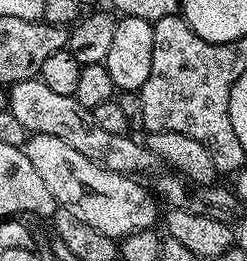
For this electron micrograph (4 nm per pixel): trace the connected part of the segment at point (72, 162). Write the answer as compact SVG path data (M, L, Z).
M32 134L27 141L27 152L31 163L35 163L35 171L43 175L43 183L47 183L51 195L55 195L58 206L83 219L87 227L95 227L95 231L103 231L103 235L120 239L135 231L152 229L158 224L158 198L137 182L140 180L107 171L87 159L87 155L79 155L71 143L63 143L63 139L55 135Z

